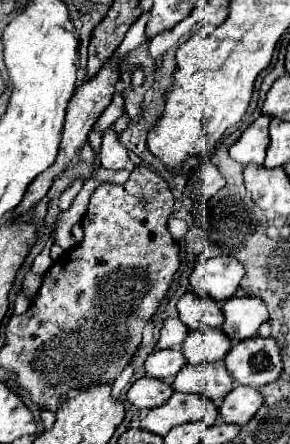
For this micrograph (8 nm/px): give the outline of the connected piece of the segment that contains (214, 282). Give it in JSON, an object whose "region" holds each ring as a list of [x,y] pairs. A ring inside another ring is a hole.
{"region":[[[227,256],[205,260],[201,270],[203,270],[201,276],[195,276],[195,270],[193,270],[193,274],[189,276],[189,284],[199,296],[213,298],[215,302],[229,300],[235,294],[245,274],[243,264]]]}

